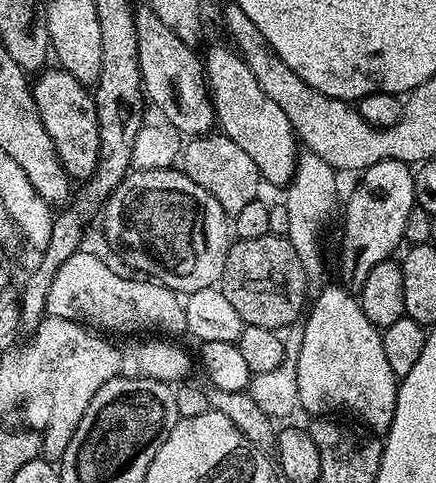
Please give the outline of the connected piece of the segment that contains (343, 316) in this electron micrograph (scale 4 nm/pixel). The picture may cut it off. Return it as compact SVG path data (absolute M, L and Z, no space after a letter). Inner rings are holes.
M336 284L327 286L314 301L312 298L304 318L306 331L298 363L298 403L302 410L313 413L309 415L350 413L354 417L352 420L360 423L366 430L384 435L389 432L395 419L399 379L391 371L387 354L383 352L382 330L373 325L367 315L363 315L360 300L344 284Z

